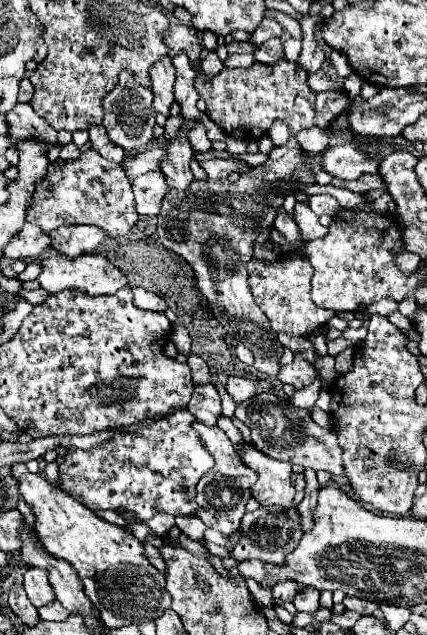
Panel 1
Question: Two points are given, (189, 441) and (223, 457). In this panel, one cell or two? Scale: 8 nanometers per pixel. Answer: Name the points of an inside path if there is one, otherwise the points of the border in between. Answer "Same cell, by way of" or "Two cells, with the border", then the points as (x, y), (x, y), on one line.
Two cells, with the border (197, 422), (193, 424), (193, 428), (200, 434), (201, 440), (206, 444), (206, 449), (214, 458), (212, 469), (208, 471), (208, 474), (200, 477)

